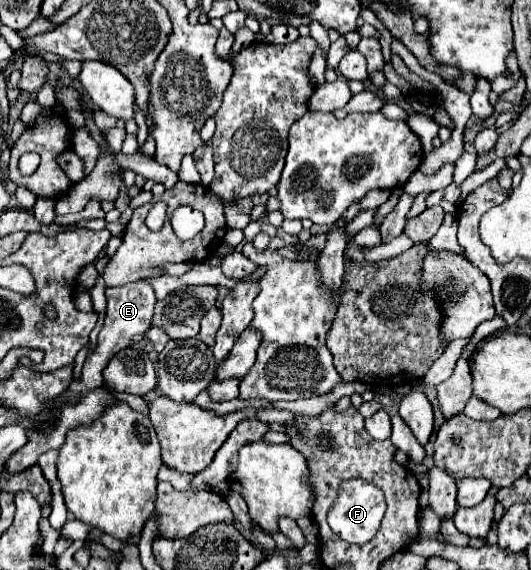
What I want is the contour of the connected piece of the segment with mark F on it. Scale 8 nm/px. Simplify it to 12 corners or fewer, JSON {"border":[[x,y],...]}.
{"border":[[347,479],[328,513],[333,532],[363,545],[379,531],[383,491]]}

